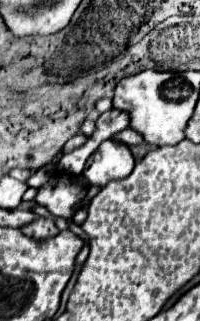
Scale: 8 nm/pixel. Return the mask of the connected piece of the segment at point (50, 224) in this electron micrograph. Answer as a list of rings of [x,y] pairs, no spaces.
[[[38,218],[38,220],[34,220],[32,224],[28,224],[26,228],[22,228],[22,234],[24,234],[24,236],[30,236],[30,238],[34,238],[34,240],[46,240],[46,238],[58,234],[58,232],[60,232],[60,230],[56,228],[54,220],[46,220],[46,218]]]

